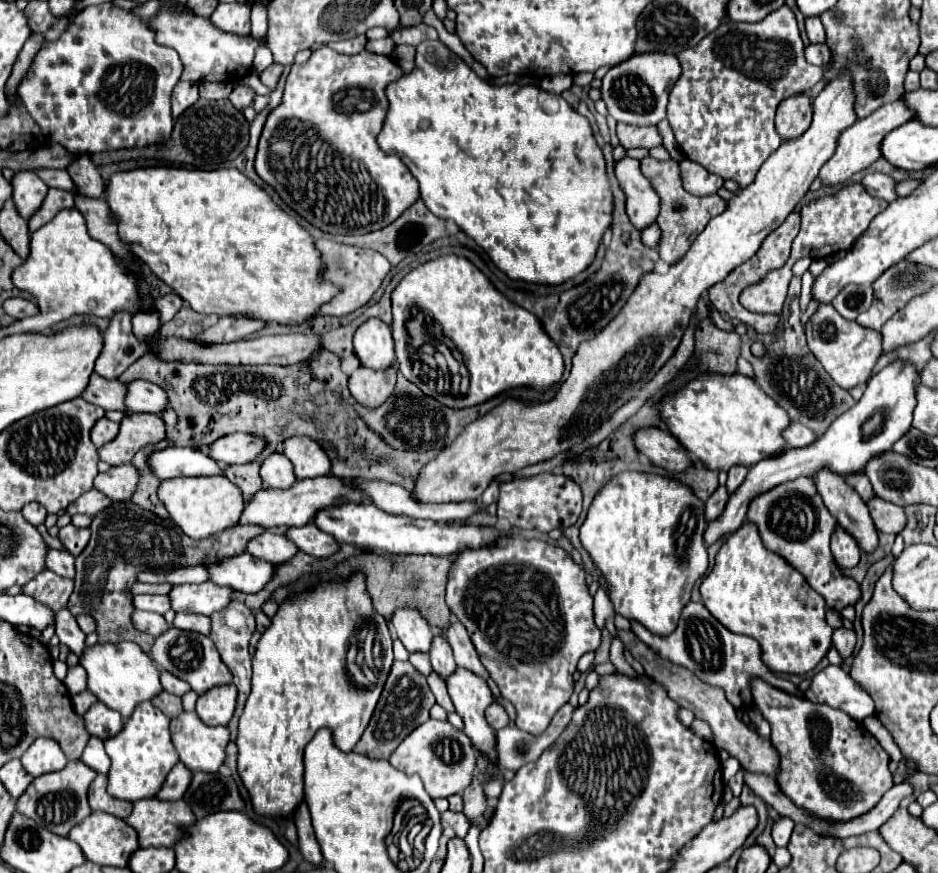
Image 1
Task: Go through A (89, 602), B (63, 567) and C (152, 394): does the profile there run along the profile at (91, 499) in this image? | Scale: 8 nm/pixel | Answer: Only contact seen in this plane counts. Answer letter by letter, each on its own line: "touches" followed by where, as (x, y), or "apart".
A: touches (102, 509)
B: apart
C: apart

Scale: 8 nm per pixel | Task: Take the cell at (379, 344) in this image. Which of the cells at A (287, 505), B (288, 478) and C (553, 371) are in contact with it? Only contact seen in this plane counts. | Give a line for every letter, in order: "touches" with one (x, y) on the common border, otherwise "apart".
A: apart
B: apart
C: touches (393, 344)

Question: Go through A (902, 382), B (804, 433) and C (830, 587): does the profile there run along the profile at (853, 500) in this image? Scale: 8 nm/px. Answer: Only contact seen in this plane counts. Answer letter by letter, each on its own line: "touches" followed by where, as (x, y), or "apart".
A: touches (830, 469)
B: apart
C: touches (823, 501)

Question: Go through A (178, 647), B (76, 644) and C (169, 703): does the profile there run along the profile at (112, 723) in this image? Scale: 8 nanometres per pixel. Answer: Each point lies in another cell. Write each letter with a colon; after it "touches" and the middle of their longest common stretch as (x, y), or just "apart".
A: apart
B: apart
C: apart

